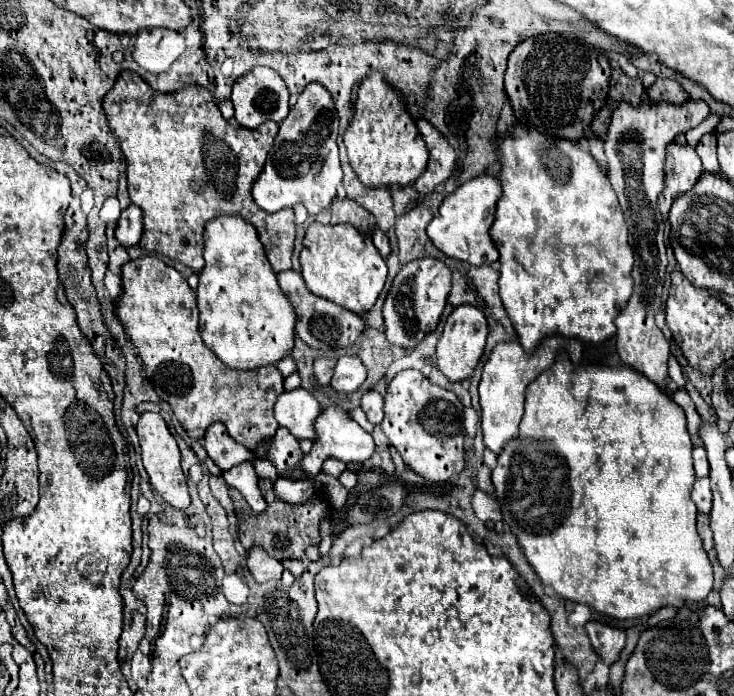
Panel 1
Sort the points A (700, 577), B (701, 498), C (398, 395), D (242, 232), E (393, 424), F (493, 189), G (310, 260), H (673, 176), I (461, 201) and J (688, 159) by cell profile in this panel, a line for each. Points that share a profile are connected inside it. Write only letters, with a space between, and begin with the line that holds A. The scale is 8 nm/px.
A
B
C E
D
F I
G
H J

